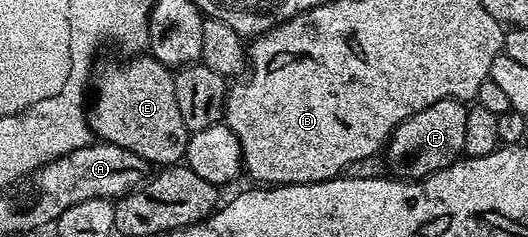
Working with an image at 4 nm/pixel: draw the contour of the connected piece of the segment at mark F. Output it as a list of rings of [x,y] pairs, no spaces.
[[[441,100],[397,124],[384,149],[384,157],[394,171],[391,173],[409,182],[425,180],[450,167],[463,155],[464,126],[468,122],[466,109],[461,100]]]

